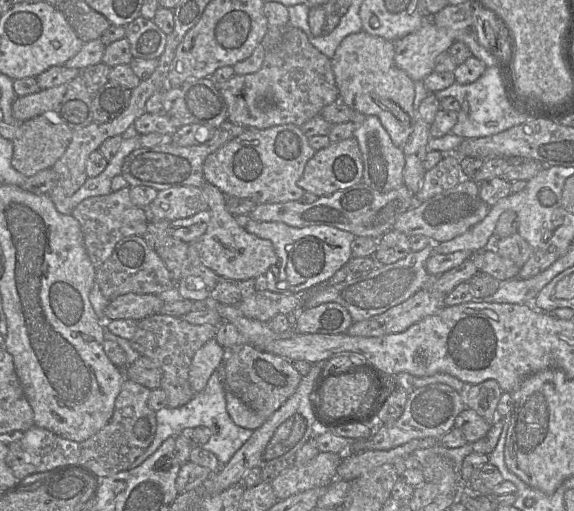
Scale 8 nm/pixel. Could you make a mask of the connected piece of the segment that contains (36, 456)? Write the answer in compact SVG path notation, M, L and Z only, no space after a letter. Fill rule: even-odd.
M32 426L24 432L21 445L29 461L37 468L37 475L53 469L81 465L78 442L63 438L47 429Z

